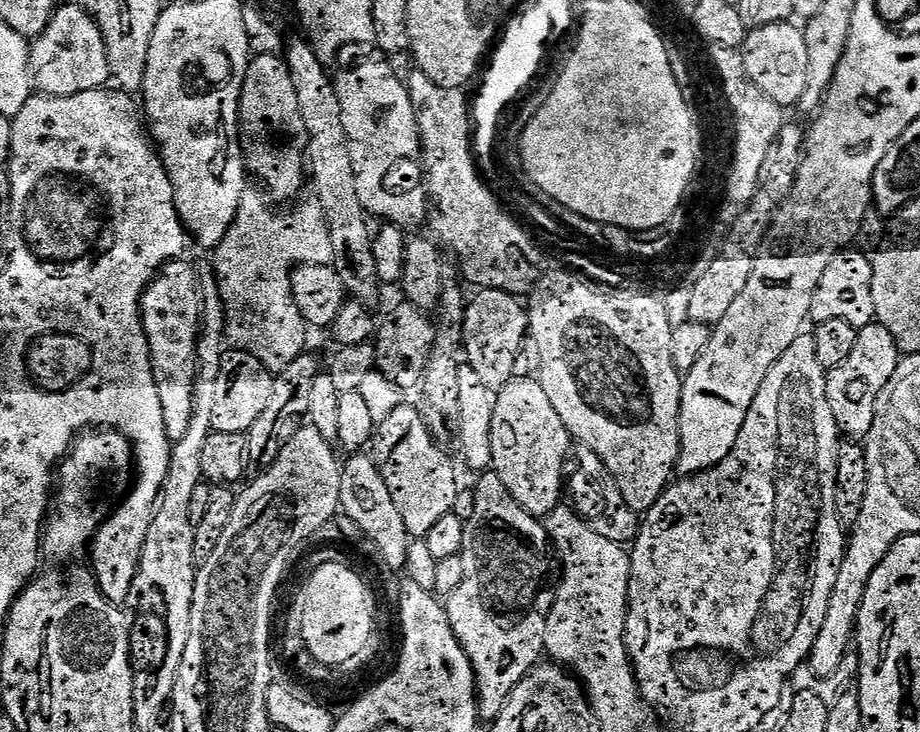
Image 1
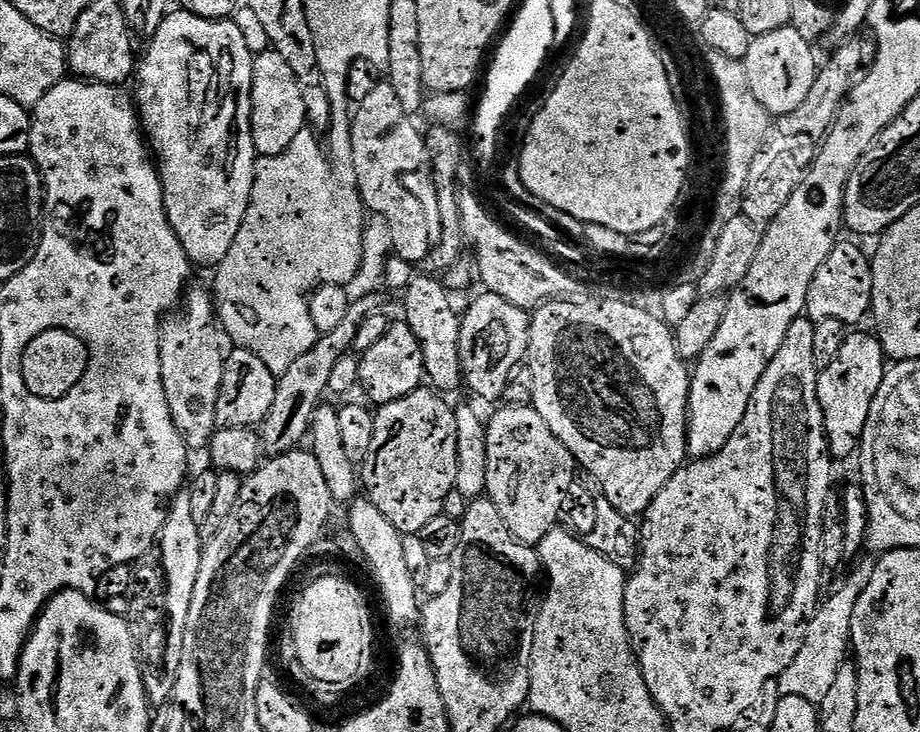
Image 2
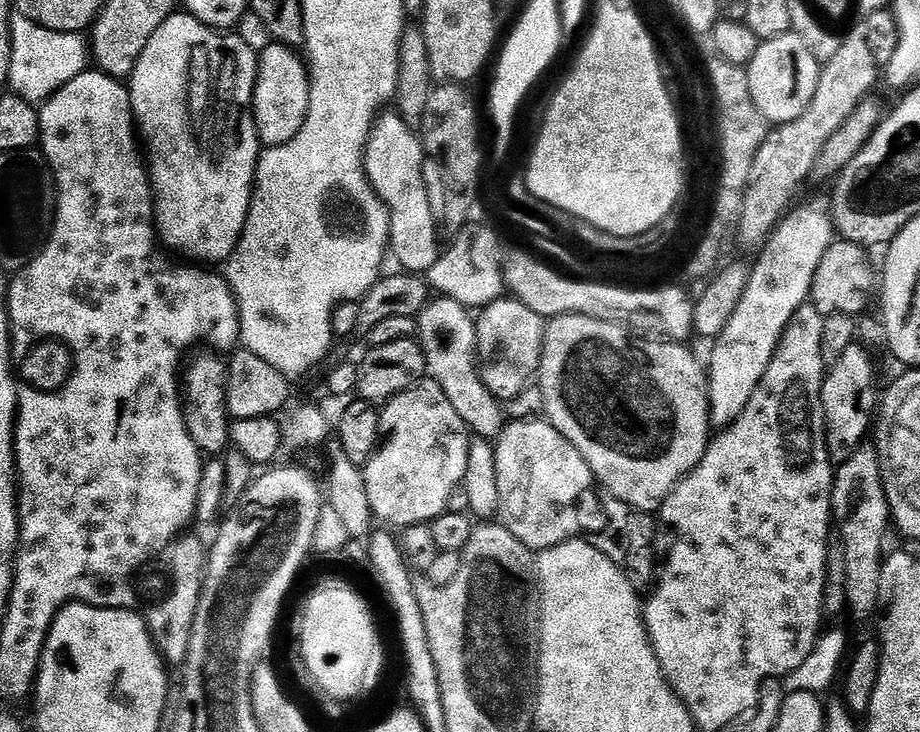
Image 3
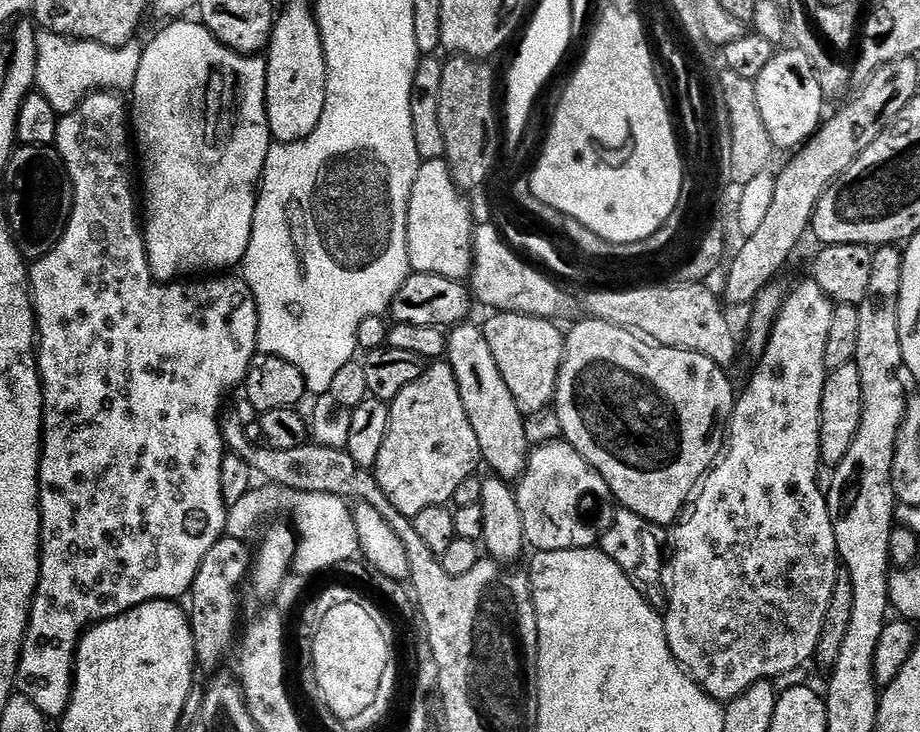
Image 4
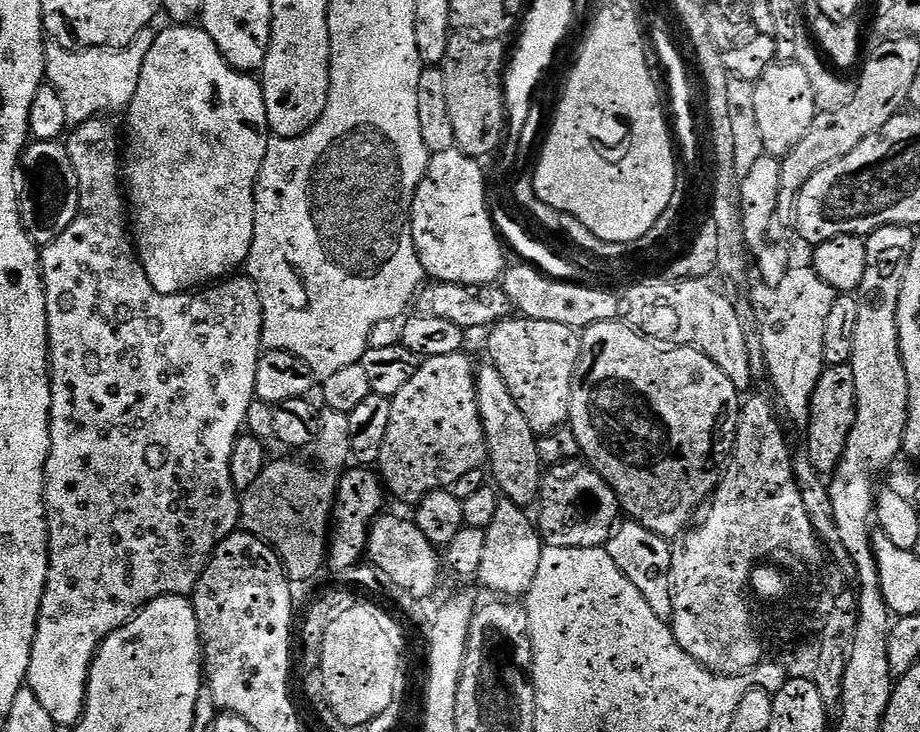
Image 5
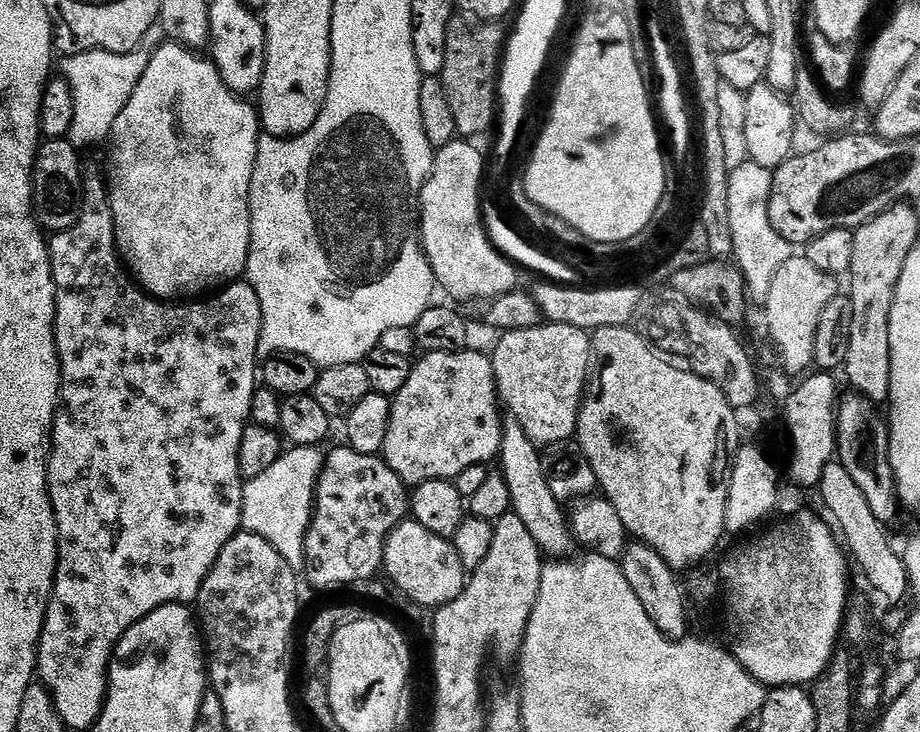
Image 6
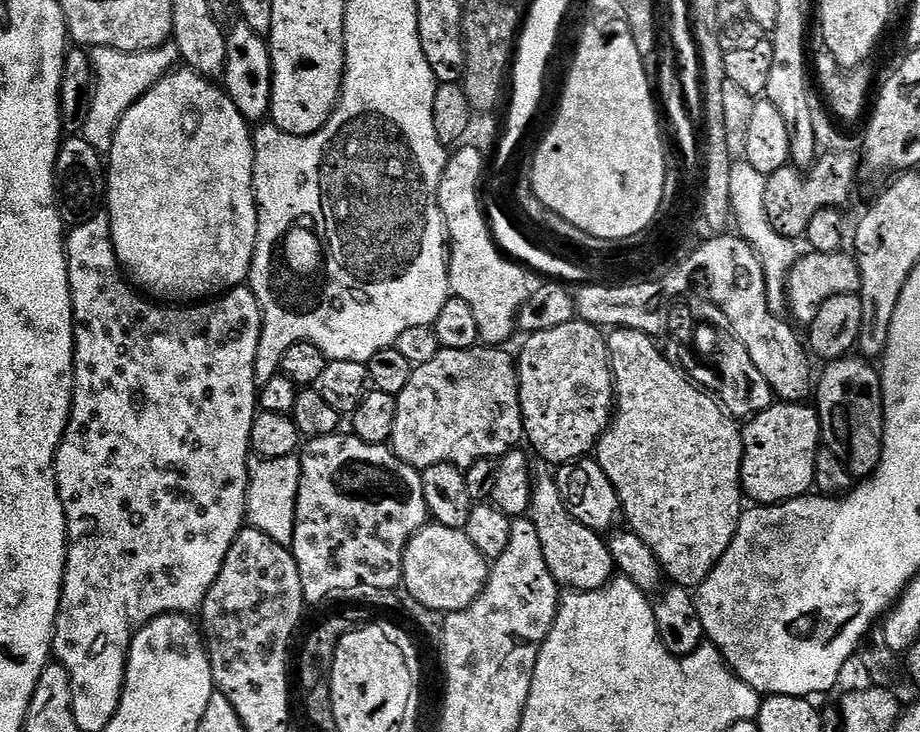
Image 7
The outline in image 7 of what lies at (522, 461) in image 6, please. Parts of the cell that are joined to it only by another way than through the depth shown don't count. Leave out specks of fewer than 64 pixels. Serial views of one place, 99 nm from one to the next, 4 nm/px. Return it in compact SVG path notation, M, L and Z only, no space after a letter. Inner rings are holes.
M548 466L535 469L534 483L531 485L530 519L538 530L538 542L542 542L542 554L550 574L565 589L578 592L593 592L602 587L602 580L596 577L596 563L609 559L608 549L601 533L582 526L566 510L560 500L553 469Z

